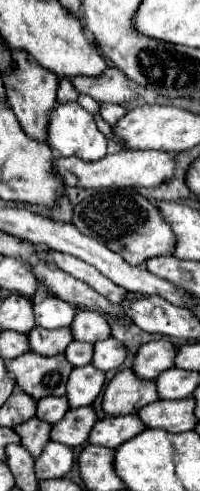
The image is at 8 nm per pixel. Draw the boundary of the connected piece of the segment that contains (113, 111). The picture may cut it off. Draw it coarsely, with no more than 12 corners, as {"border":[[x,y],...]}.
{"border":[[101,104],[99,114],[109,124],[115,122],[127,112],[119,104]]}

